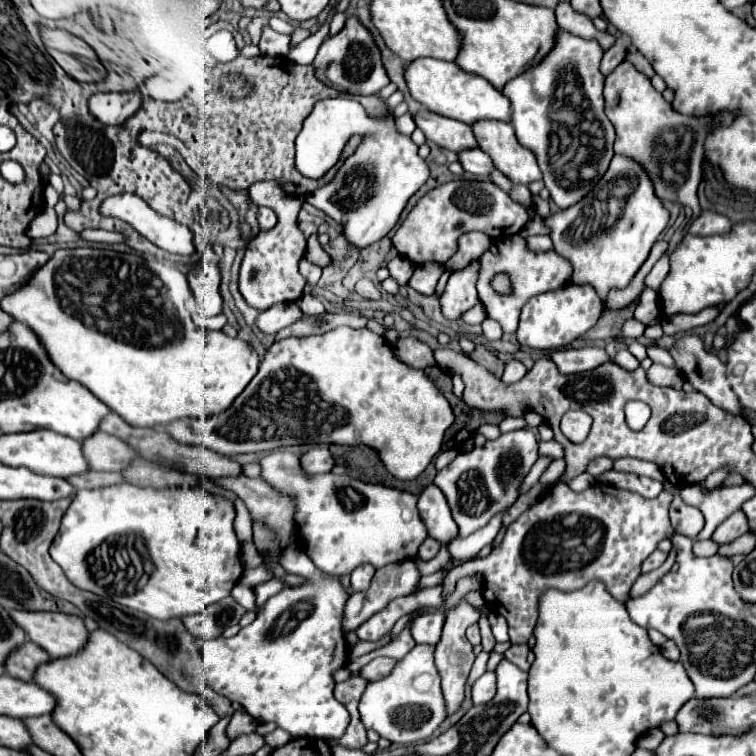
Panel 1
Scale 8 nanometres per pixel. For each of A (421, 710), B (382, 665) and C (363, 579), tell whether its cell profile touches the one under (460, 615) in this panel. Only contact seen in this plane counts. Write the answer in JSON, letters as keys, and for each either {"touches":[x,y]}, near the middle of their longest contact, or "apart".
{"A":{"touches":[440,681]},"B":"apart","C":"apart"}

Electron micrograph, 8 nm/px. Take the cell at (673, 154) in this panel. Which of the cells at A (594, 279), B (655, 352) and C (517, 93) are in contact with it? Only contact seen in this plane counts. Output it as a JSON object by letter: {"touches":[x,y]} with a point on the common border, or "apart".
{"A":{"touches":[645,173]},"B":"apart","C":{"touches":[607,116]}}

